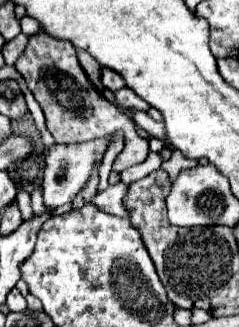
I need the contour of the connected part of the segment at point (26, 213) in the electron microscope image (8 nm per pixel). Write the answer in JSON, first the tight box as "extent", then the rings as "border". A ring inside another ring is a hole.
{"extent":[16,186,34,222],"border":[[[18,186],[18,196],[16,196],[16,204],[18,204],[18,208],[20,208],[20,212],[22,212],[22,220],[26,222],[26,220],[30,220],[34,214],[32,214],[32,206],[30,206],[30,194],[26,192],[26,190],[22,190],[20,186]]]}

